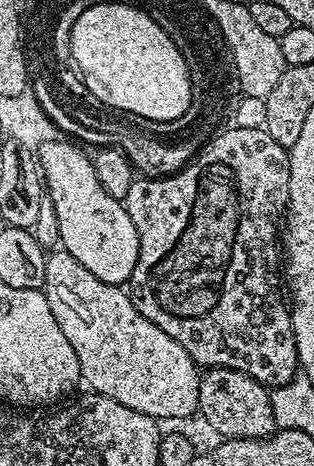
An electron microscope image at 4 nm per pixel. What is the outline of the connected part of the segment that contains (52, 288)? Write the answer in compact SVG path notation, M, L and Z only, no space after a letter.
M55 249L45 261L45 281L41 290L49 301L49 309L53 309L53 317L57 317L57 325L61 325L61 333L65 333L69 345L73 345L73 353L77 353L82 382L88 383L94 394L113 397L113 401L121 401L121 405L137 409L137 413L145 413L153 420L187 417L198 412L200 368L193 357L189 357L189 353L169 337L169 333L157 329L153 321L137 313L130 294L122 286L93 277L77 257L68 251Z

